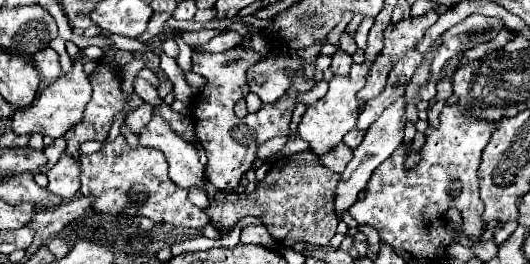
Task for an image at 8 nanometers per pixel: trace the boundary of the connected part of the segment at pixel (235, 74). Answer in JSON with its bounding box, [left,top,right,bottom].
[193,47,309,189]

